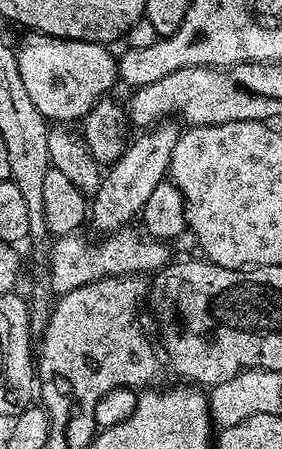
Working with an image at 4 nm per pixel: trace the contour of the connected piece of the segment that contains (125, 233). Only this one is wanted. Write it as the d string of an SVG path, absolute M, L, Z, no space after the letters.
M121 228L101 237L97 246L91 246L76 232L57 237L51 243L52 255L48 258L48 270L52 273L51 289L57 295L68 294L74 288L82 288L82 284L90 284L100 278L148 276L151 270L162 269L168 262L168 250L164 247L167 245L159 238L145 236L139 229L128 229L132 228Z

